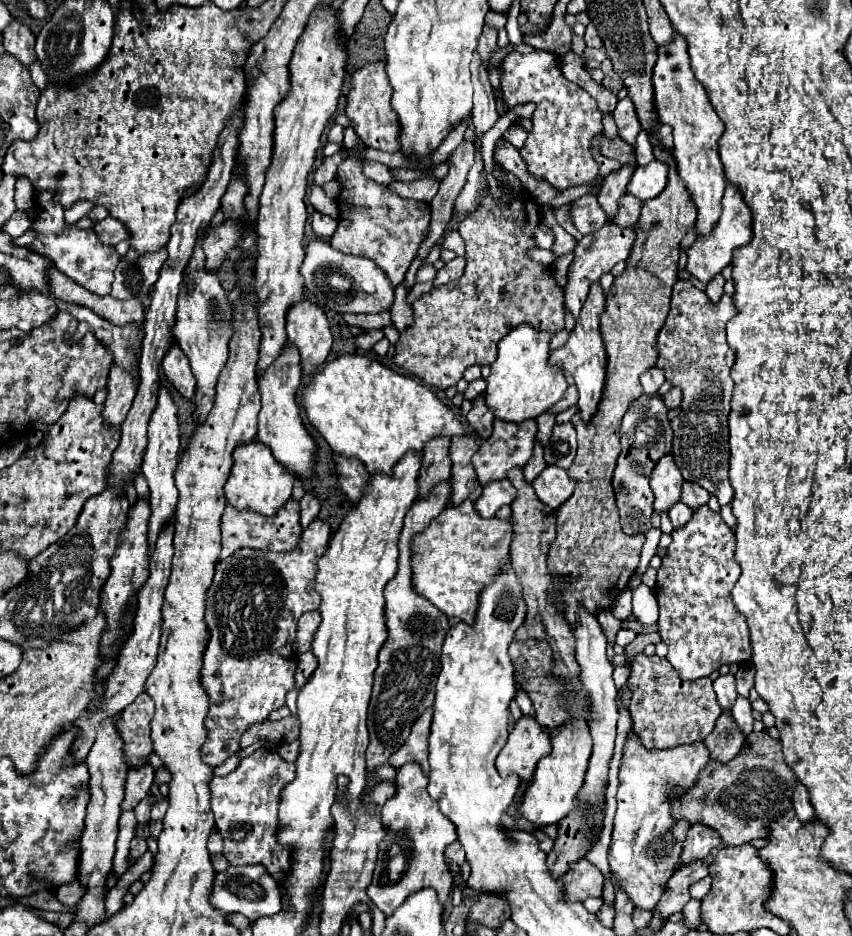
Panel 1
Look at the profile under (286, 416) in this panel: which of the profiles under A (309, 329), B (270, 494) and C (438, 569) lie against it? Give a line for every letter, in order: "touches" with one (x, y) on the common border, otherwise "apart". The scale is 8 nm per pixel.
A: touches (299, 354)
B: touches (275, 457)
C: apart

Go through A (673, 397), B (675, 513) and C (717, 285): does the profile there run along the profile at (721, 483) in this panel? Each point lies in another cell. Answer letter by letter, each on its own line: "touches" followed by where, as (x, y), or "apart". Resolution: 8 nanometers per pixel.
A: touches (681, 394)
B: apart
C: touches (709, 297)

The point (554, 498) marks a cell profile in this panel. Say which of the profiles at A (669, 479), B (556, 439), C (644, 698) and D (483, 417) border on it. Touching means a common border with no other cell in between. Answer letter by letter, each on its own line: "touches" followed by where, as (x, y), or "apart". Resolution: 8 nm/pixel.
A: apart
B: touches (557, 466)
C: apart
D: apart

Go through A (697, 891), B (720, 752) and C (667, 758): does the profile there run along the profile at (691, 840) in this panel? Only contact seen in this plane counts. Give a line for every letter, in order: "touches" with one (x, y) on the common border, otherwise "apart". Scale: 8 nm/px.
A: apart
B: apart
C: touches (682, 845)

